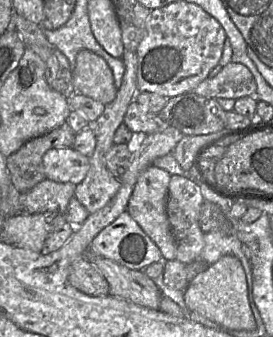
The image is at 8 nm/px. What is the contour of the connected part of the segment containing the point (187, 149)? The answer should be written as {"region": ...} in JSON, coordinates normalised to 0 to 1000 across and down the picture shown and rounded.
{"region":[[[824,380],[791,395],[736,404],[674,401],[645,427],[626,457],[678,507],[692,507],[711,490],[736,484],[740,460],[773,436],[799,427],[828,401]]]}

